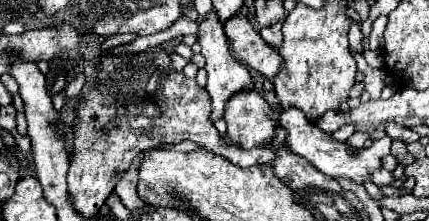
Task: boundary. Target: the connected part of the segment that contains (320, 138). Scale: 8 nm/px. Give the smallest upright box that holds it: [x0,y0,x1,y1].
[278,109,393,183]

